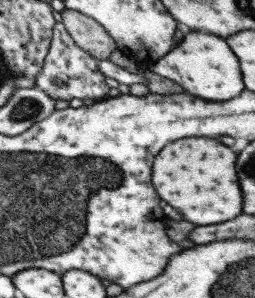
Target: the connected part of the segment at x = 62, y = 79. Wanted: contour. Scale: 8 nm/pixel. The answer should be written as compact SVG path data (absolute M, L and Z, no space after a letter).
M61 21L55 22L52 26L48 52L43 58L40 72L35 76L35 86L52 97L52 100L70 100L71 98L101 100L106 97L109 88L104 83L105 76L99 71L97 61L76 46Z

